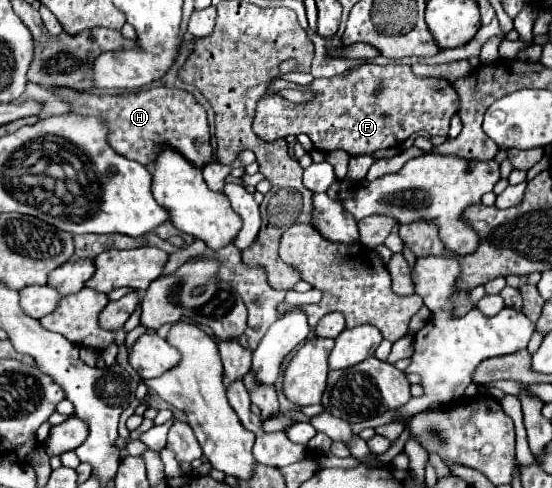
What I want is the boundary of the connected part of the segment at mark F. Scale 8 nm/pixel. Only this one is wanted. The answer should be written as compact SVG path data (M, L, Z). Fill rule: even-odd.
M367 63L331 79L313 79L305 89L315 91L317 97L305 105L283 99L277 95L281 89L301 89L301 85L273 81L271 91L275 95L269 93L259 101L253 121L253 129L261 139L275 141L305 133L317 151L329 153L343 149L353 157L395 147L419 131L445 137L451 117L459 111L459 97L449 81L439 77L417 77L409 65Z

